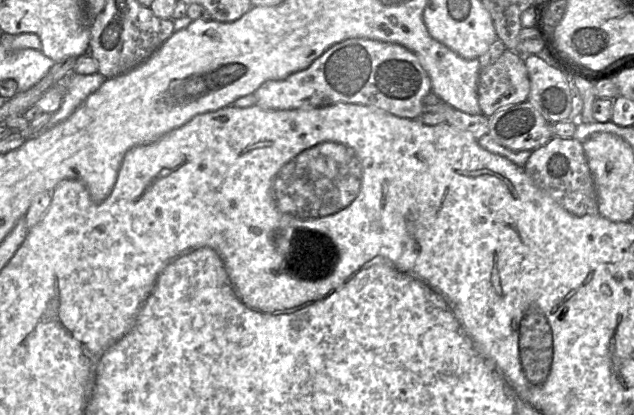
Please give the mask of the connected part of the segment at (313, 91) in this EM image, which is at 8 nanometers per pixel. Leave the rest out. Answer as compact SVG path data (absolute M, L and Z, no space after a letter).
M351 38L329 47L307 68L285 79L263 82L254 95L256 104L266 109L311 109L354 103L375 106L395 116L414 119L421 113L423 99L430 92L431 80L412 51L395 43Z

